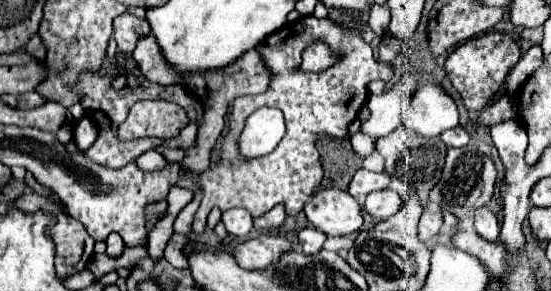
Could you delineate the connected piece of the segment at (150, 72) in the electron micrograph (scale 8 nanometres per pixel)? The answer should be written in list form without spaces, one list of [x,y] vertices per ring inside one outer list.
[[[148,34],[148,36],[140,38],[140,42],[136,42],[132,56],[136,58],[144,76],[152,82],[174,84],[180,78],[180,74],[174,72],[172,64],[168,64],[164,60],[164,54],[160,52],[160,46],[156,44],[156,38],[152,34]]]

